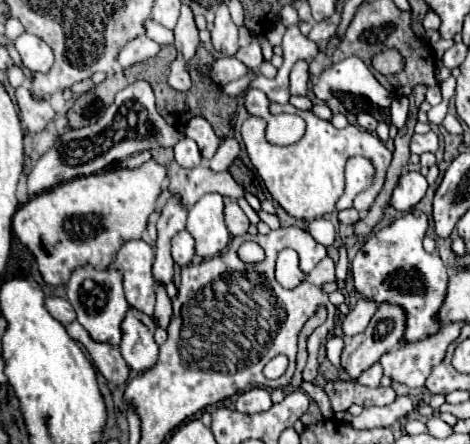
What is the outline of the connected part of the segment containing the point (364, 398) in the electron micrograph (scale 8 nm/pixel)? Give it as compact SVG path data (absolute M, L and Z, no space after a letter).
M328 381L324 391L330 397L334 411L346 411L350 405L390 405L396 401L396 393L392 387L364 387L356 381Z

